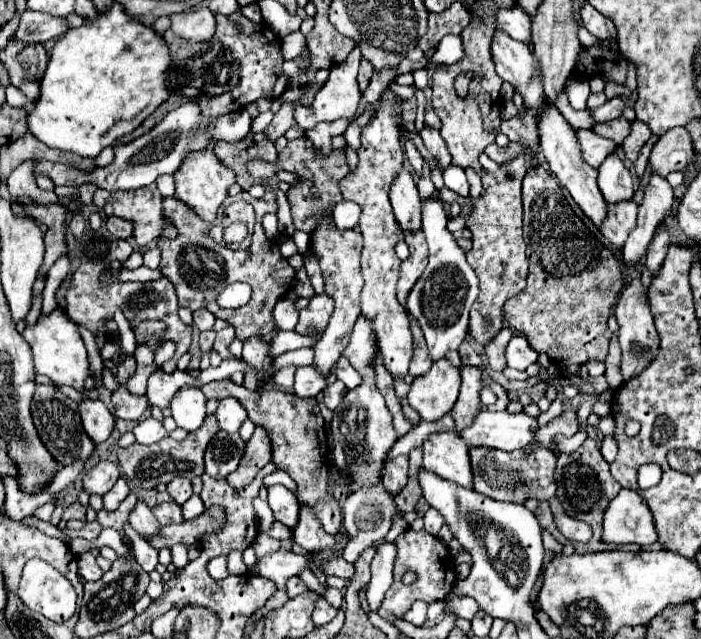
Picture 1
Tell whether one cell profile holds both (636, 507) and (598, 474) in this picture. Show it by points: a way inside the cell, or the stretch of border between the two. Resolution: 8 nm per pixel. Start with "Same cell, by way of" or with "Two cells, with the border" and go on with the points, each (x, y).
Two cells, with the border (617, 544), (603, 541), (602, 522), (605, 509), (607, 509), (609, 503), (622, 488)

